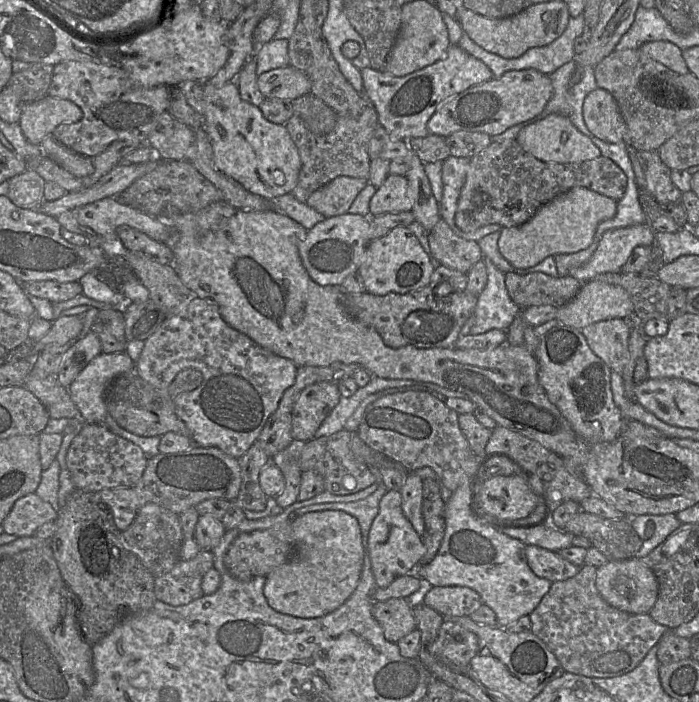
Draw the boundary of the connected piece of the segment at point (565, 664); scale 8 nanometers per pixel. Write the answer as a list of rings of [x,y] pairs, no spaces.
[[[583,564],[574,577],[552,582],[547,594],[529,615],[530,632],[547,645],[566,672],[590,678],[613,678],[634,670],[668,628],[656,623],[648,613],[630,614],[610,606],[596,588],[596,570],[593,565]]]

